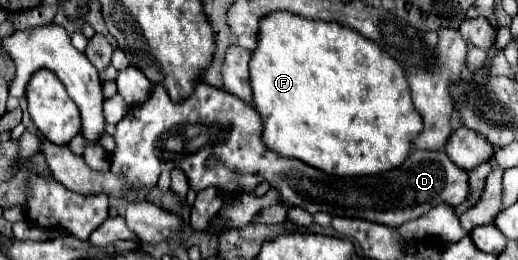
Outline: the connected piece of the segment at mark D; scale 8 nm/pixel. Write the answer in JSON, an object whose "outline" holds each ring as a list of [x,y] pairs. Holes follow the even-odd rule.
{"outline":[[[199,81],[189,99],[185,99],[183,103],[173,103],[161,85],[153,85],[149,99],[133,107],[131,113],[127,113],[117,123],[114,135],[116,149],[111,155],[110,171],[117,175],[129,175],[129,187],[133,189],[151,189],[157,185],[163,171],[173,171],[175,167],[181,167],[183,173],[189,177],[189,181],[193,181],[193,191],[217,187],[225,197],[237,191],[251,193],[255,191],[257,185],[267,183],[271,189],[279,191],[279,199],[287,209],[301,207],[311,215],[317,211],[325,211],[329,215],[339,215],[339,217],[359,217],[359,219],[367,219],[387,227],[401,227],[403,223],[425,215],[429,209],[441,203],[447,203],[449,207],[457,207],[469,197],[469,173],[457,167],[445,155],[445,151],[415,149],[409,155],[407,163],[401,165],[401,169],[375,175],[373,179],[369,177],[369,181],[367,177],[357,177],[357,183],[355,183],[355,177],[353,181],[349,177],[339,179],[335,175],[325,175],[323,171],[317,171],[315,167],[309,167],[299,159],[277,155],[261,141],[261,133],[263,133],[261,115],[255,111],[255,107],[247,105],[235,95],[229,95],[223,89],[213,89],[211,85]],[[211,157],[217,157],[215,167],[207,167],[207,159]]]}

